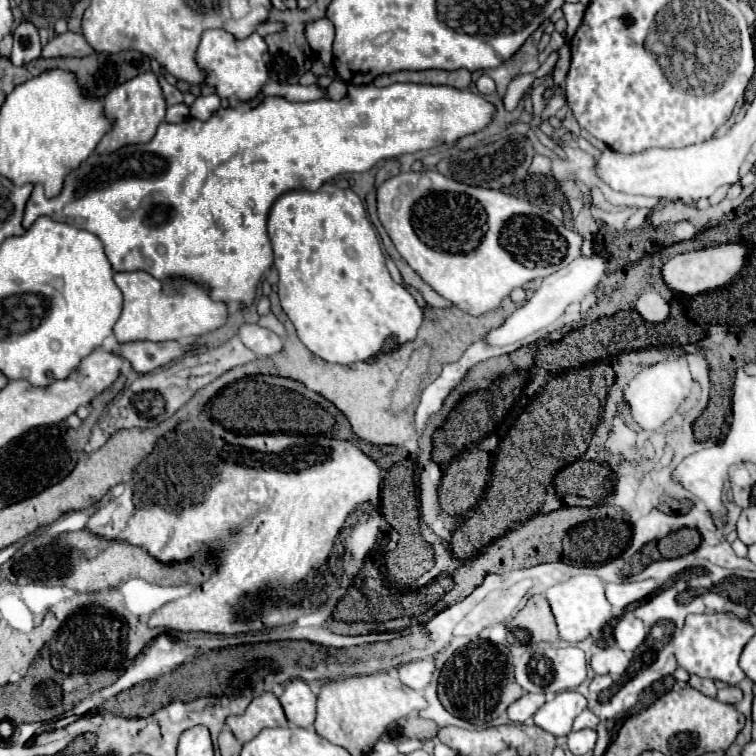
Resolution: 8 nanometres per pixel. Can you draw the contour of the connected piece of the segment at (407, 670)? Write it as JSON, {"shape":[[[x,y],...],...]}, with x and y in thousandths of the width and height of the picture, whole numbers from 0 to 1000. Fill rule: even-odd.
{"shape":[[[560,872],[560,874],[546,874],[538,880],[530,880],[528,885],[528,898],[544,909],[544,911],[562,911],[570,898],[575,896],[575,872]]]}

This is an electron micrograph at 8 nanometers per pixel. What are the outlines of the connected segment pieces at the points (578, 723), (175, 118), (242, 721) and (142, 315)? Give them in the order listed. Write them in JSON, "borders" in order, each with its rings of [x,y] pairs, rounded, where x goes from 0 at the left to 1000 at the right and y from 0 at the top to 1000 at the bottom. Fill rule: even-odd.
{"borders":[[[[774,938],[774,940],[761,951],[758,964],[774,964],[774,962],[779,962],[779,964],[790,964],[790,959],[792,959],[792,956],[795,956],[795,951],[792,951],[784,940]]],[[[234,136],[234,139],[226,139],[226,142],[221,144],[218,160],[224,160],[224,163],[237,163],[237,160],[242,160],[242,157],[247,157],[247,155],[250,155],[250,142],[247,142],[245,136]]],[[[348,917],[332,927],[321,946],[300,951],[300,959],[319,983],[332,980],[351,962],[382,962],[377,940],[361,917]]],[[[152,361],[152,377],[163,388],[163,414],[149,433],[157,454],[176,451],[237,451],[276,440],[298,427],[300,403],[284,401],[274,390],[274,382],[247,369],[226,366],[218,372],[202,369],[197,361]]]]}

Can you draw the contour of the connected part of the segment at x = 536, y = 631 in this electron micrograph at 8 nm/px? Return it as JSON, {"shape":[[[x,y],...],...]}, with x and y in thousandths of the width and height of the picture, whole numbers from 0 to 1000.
{"shape":[[[718,787],[702,790],[673,827],[697,832],[702,837],[705,851],[713,851],[713,848],[731,851],[739,845],[739,835],[737,835],[734,816],[729,811],[729,800]]]}

